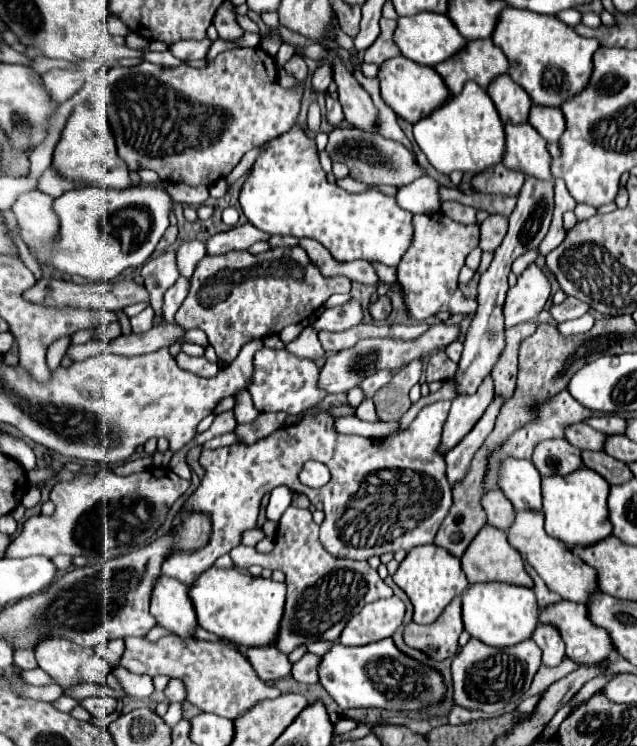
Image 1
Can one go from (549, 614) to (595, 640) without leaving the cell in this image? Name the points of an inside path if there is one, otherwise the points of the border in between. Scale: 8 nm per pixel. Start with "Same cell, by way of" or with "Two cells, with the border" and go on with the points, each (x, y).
Same cell, by way of (570, 616)

